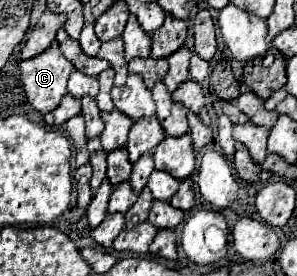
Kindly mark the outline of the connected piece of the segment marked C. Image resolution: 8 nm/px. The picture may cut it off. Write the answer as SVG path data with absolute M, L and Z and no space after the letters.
M56 42L36 58L22 60L20 72L28 102L42 114L54 110L60 98L68 92L66 80L72 70L72 62L60 54L60 46L56 46Z

